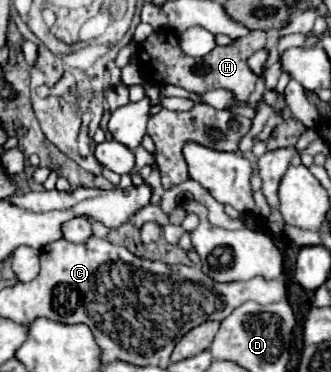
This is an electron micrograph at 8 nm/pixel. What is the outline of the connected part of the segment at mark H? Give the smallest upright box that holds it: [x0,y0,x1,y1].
[138,30,266,102]

